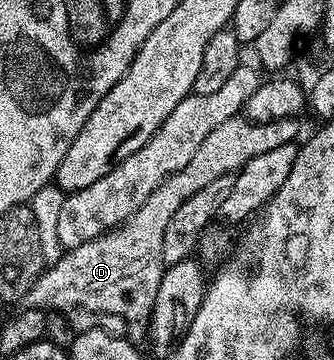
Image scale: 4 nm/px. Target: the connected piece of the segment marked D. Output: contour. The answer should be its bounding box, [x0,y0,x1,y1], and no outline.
[24,117,300,328]

